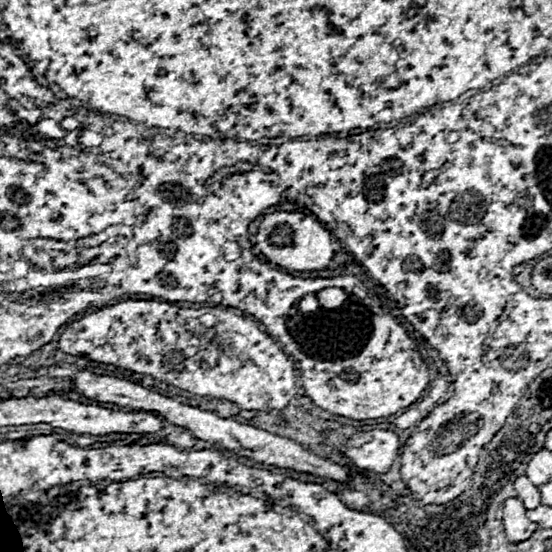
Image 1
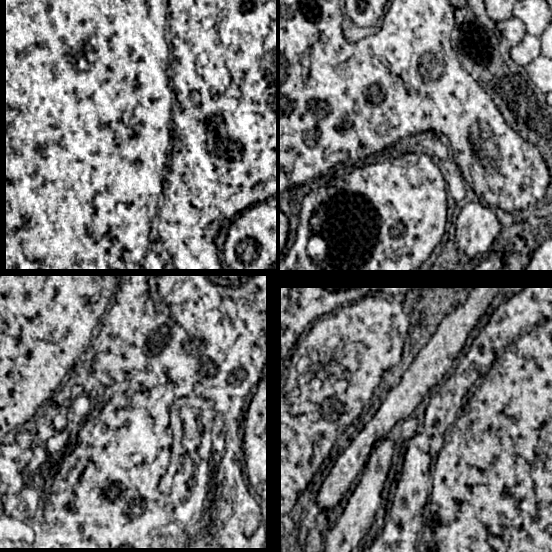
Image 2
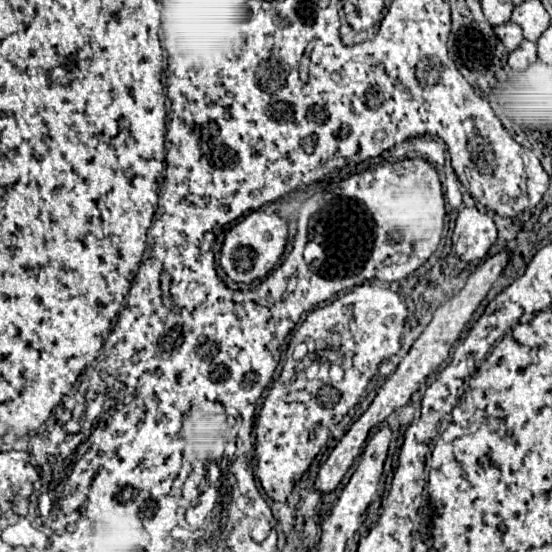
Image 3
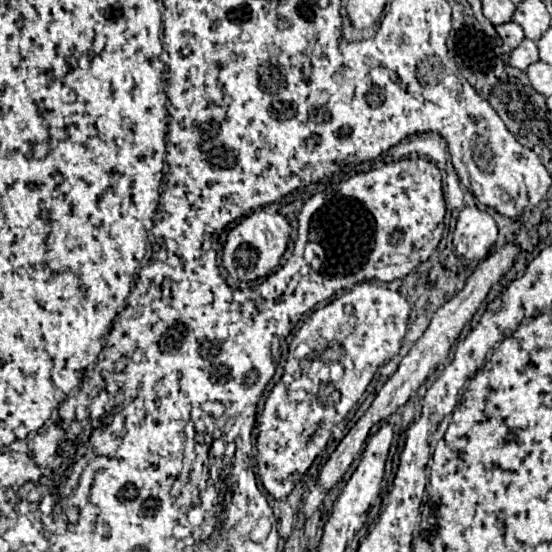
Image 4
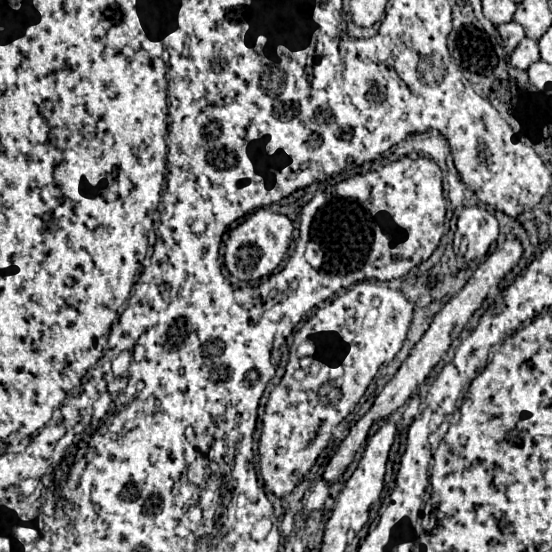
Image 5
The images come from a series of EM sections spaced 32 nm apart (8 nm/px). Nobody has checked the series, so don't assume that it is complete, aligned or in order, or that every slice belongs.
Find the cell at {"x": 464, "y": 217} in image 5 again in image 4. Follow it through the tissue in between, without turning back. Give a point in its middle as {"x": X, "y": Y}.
{"x": 476, "y": 232}

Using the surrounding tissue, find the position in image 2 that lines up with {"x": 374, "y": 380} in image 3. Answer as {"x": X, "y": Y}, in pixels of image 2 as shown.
{"x": 379, "y": 391}

